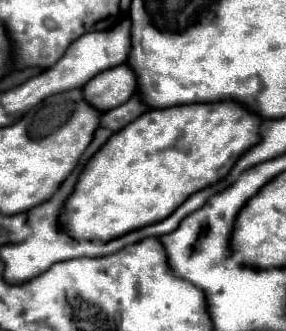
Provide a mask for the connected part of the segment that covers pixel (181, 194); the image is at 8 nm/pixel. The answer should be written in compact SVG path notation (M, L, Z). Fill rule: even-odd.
M220 101L220 105L178 105L172 109L150 109L136 121L114 133L108 143L90 159L82 171L74 193L64 205L60 217L62 229L70 237L84 241L110 241L144 225L158 223L174 213L190 195L224 179L232 165L260 141L264 117L252 117L248 109Z

